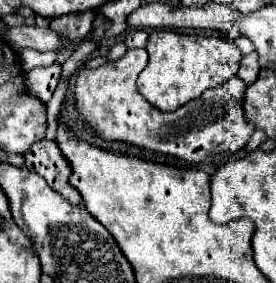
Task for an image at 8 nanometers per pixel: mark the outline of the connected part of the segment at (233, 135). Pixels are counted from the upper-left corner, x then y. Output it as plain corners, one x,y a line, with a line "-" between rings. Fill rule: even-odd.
133,48
113,64
105,64
93,70
79,70
73,88
77,120
89,126
103,142
131,144
161,156
173,156
187,164
199,164
205,156
215,154
217,150
237,152
249,142
253,126
245,122
241,98
235,96
243,94
241,78
233,76
229,82
205,90
201,98
187,102
175,112
161,112
137,92
135,80
145,66
147,50

